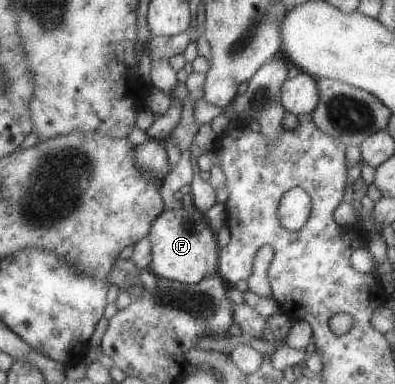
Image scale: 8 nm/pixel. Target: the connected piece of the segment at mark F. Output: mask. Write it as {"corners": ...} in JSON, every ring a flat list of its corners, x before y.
{"corners":[[194,205,188,208,164,210,150,227,152,261,147,270,157,278,196,285,208,275,219,273,219,247,217,236,209,226,207,217]]}

